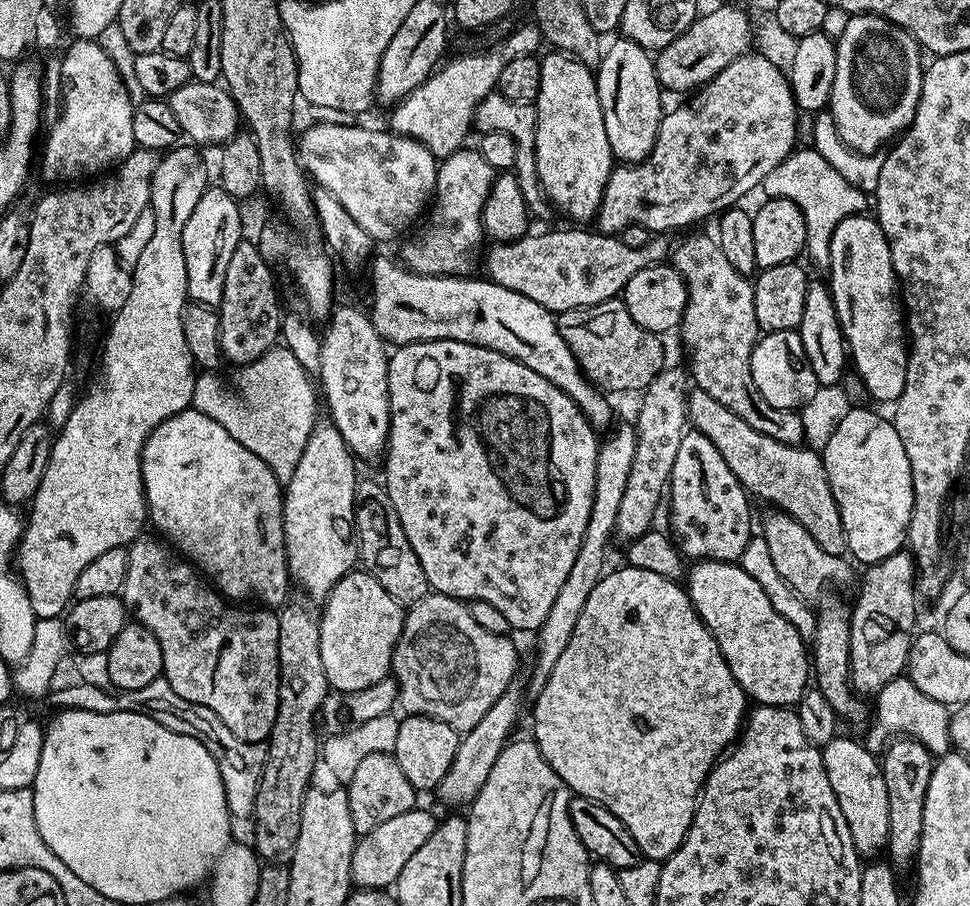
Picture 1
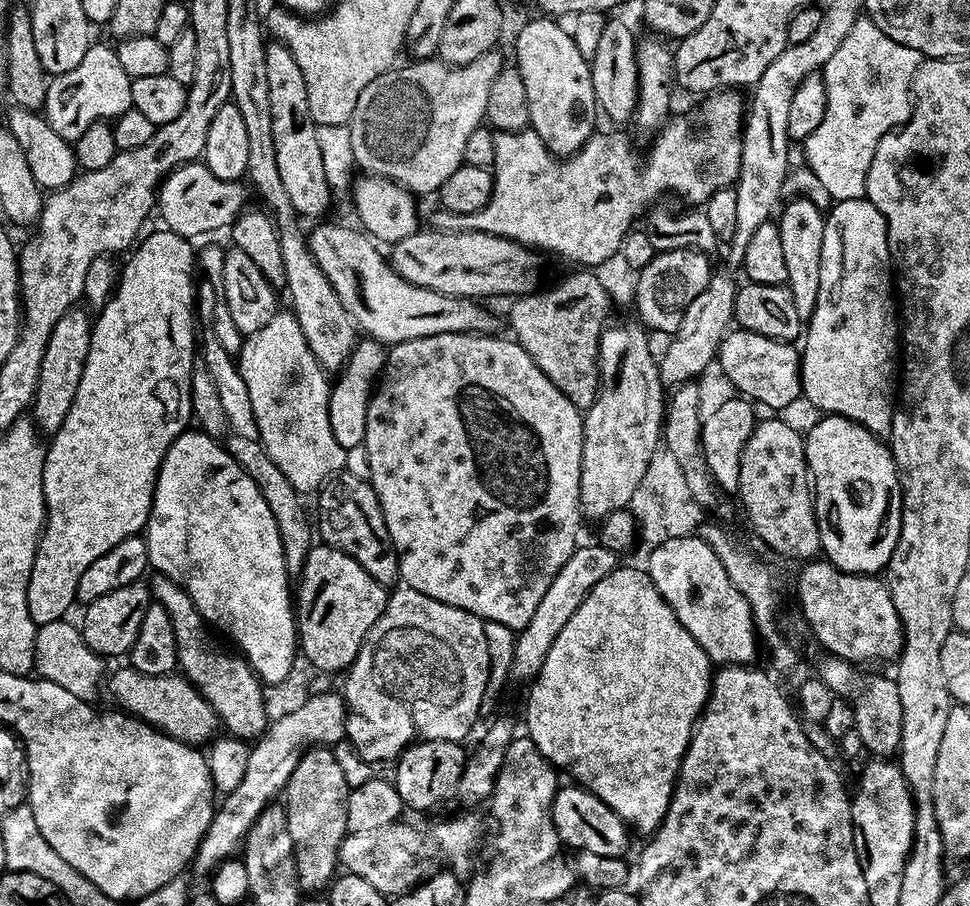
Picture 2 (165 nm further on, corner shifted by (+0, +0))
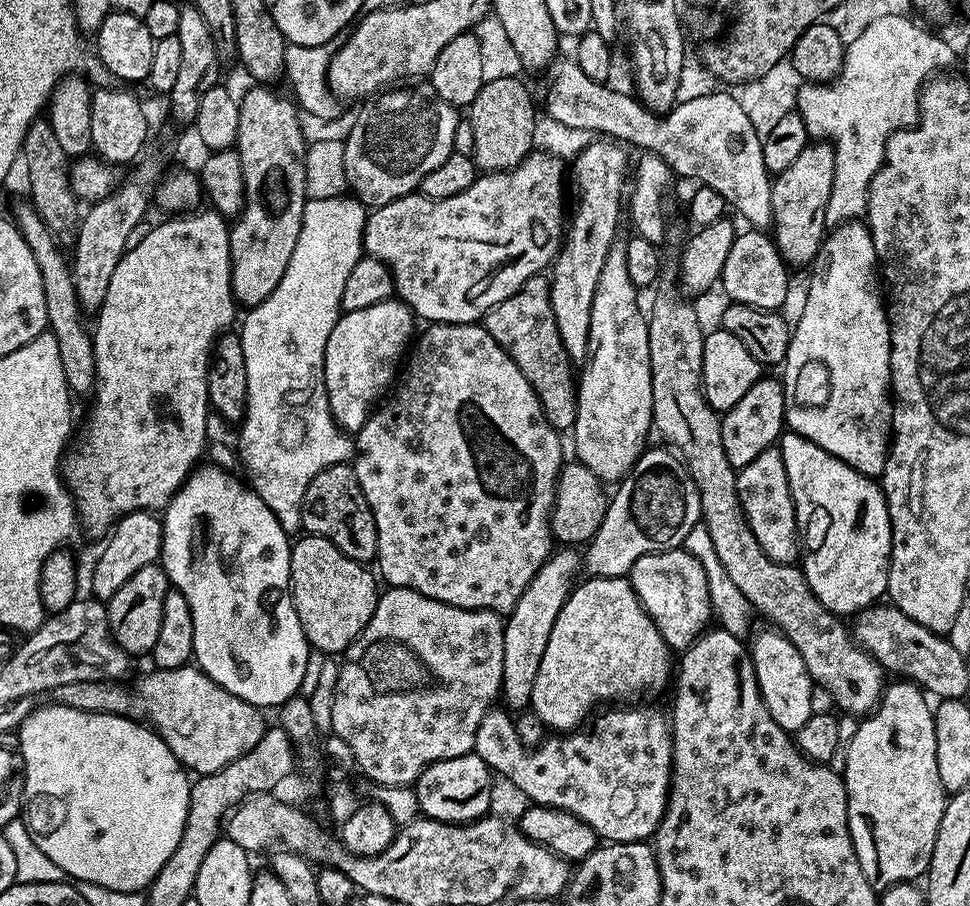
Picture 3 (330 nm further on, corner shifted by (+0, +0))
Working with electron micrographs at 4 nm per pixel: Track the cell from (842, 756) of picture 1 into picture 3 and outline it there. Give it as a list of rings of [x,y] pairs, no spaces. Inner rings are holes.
[[[767,630],[751,637],[750,655],[756,671],[758,690],[766,702],[766,710],[770,710],[772,720],[782,726],[790,734],[796,733],[813,716],[811,712],[810,674],[806,670],[806,662],[802,662],[802,654],[794,650],[794,642],[784,637],[783,632]]]

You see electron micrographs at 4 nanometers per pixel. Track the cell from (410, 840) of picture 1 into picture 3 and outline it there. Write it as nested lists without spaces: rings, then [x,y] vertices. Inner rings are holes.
[[[572,546],[557,547],[538,574],[534,574],[530,586],[522,590],[522,598],[518,598],[514,610],[507,613],[502,638],[500,696],[510,707],[527,709],[531,705],[538,666],[542,666],[542,654],[546,654],[546,642],[550,642],[550,630],[554,630],[554,622],[558,622],[558,614],[574,587],[575,576],[581,572],[581,553]]]

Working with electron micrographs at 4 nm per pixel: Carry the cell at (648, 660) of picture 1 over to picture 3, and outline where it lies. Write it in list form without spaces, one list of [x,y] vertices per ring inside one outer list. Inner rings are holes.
[[[593,576],[585,581],[585,584],[577,583],[573,587],[558,614],[558,622],[554,622],[554,630],[550,630],[550,642],[546,642],[546,654],[542,654],[542,666],[538,666],[530,705],[537,718],[552,728],[548,730],[560,734],[579,729],[593,715],[592,708],[599,709],[609,702],[628,702],[631,696],[640,696],[643,692],[662,691],[670,684],[674,672],[673,649],[668,647],[658,626],[654,626],[650,614],[641,606],[636,591],[632,589],[631,579]]]

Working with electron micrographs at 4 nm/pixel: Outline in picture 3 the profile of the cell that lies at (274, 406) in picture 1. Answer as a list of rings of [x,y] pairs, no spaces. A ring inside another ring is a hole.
[[[351,194],[308,200],[302,214],[302,230],[298,230],[298,242],[294,242],[294,254],[290,254],[282,282],[274,286],[270,298],[243,313],[238,328],[242,355],[246,357],[248,395],[244,418],[239,425],[239,463],[248,471],[246,480],[252,491],[260,495],[266,506],[270,506],[282,530],[289,534],[301,531],[302,498],[306,486],[310,486],[312,479],[322,474],[322,470],[335,464],[347,464],[354,456],[353,437],[341,429],[330,410],[324,385],[324,359],[330,330],[334,330],[342,315],[340,303],[346,278],[350,278],[350,270],[354,270],[362,255],[367,221],[365,205]]]

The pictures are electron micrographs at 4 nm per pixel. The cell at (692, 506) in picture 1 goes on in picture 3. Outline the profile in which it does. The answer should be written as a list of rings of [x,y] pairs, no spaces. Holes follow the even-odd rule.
[[[761,378],[738,398],[738,402],[726,413],[723,413],[720,425],[722,426],[722,450],[726,450],[726,458],[730,458],[733,468],[745,468],[762,450],[773,447],[779,441],[786,428],[784,409],[784,386],[779,379],[767,380]]]

